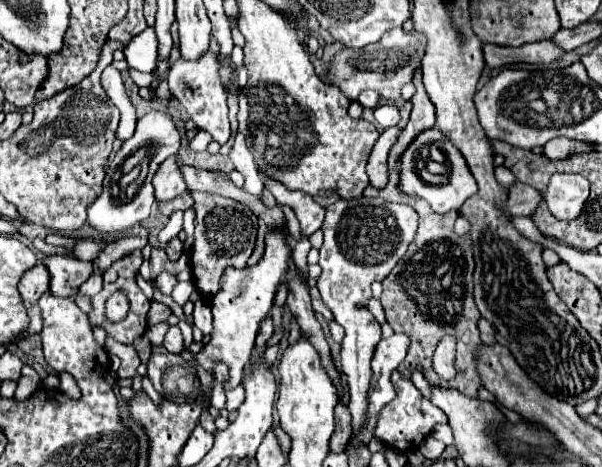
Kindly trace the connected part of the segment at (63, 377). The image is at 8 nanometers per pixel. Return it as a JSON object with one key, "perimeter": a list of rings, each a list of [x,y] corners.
{"perimeter":[[[61,372],[59,374],[59,388],[61,388],[61,392],[65,394],[65,396],[69,396],[69,398],[79,398],[79,388],[77,388],[77,384],[75,384],[75,380],[73,380],[73,376],[71,374],[67,374],[67,372]]]}

